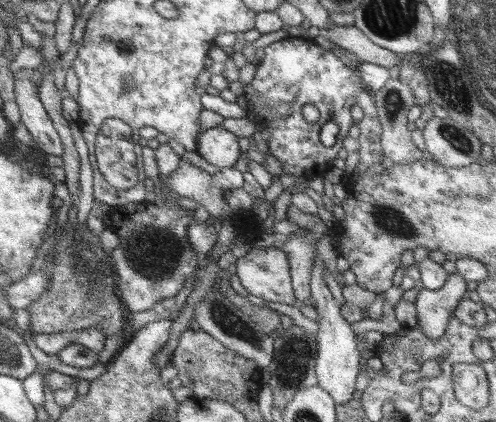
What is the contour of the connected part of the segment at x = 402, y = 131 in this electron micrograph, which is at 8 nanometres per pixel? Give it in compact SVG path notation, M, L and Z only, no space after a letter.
M387 80L385 86L377 92L371 92L373 102L375 102L375 110L377 110L377 118L381 124L381 152L383 152L383 162L385 166L405 166L405 164L413 164L415 160L421 160L421 152L415 148L415 144L411 142L411 132L407 130L407 110L409 106L415 104L415 98L411 94L411 90L401 84L399 80Z

